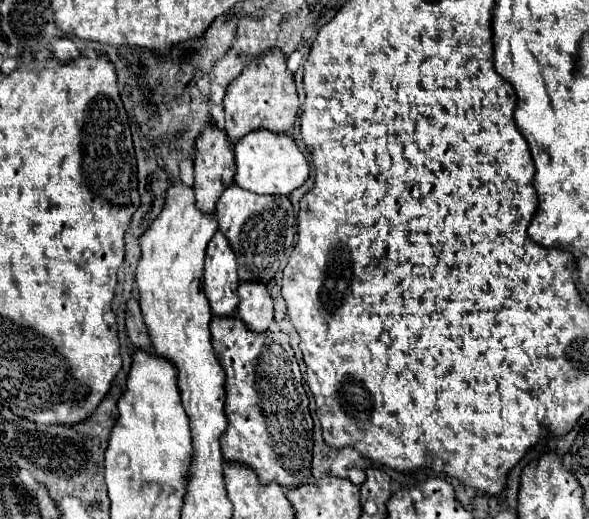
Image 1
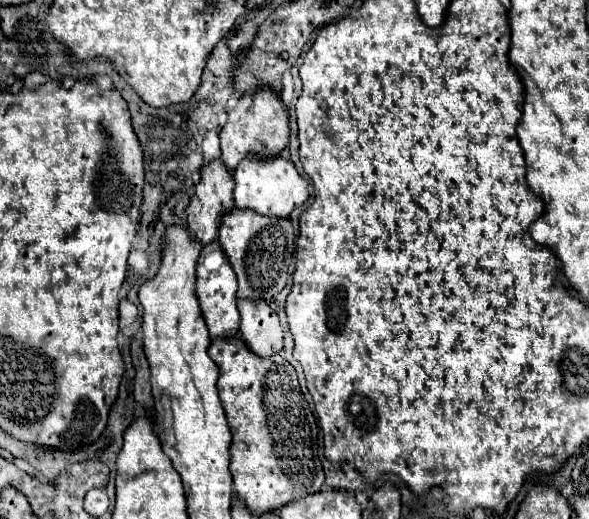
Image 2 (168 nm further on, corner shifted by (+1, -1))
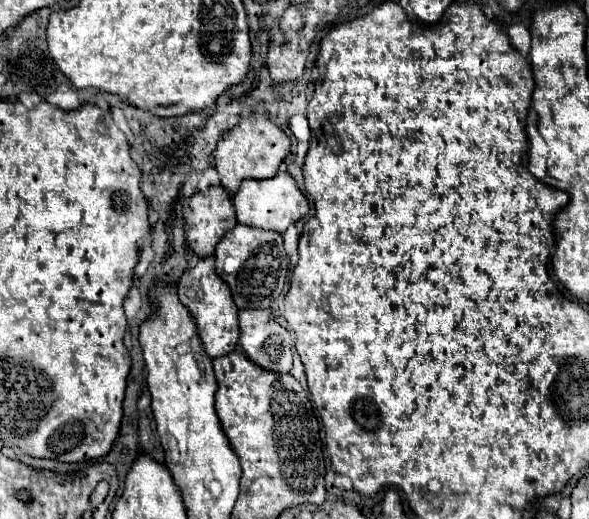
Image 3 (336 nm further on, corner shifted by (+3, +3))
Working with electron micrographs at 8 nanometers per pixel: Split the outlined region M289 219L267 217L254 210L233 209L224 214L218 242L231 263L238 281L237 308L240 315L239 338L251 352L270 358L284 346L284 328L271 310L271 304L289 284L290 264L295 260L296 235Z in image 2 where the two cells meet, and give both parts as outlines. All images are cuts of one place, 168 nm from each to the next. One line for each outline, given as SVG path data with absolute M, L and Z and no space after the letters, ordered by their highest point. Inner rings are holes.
M233 209L233 211L224 214L221 227L219 227L218 242L236 274L237 298L265 300L265 302L272 304L275 296L287 287L291 274L289 266L294 262L296 253L297 237L293 230L292 222L289 219L267 217L255 213L254 210Z
M237 299L240 315L239 338L251 352L270 358L284 346L284 328L265 300Z

